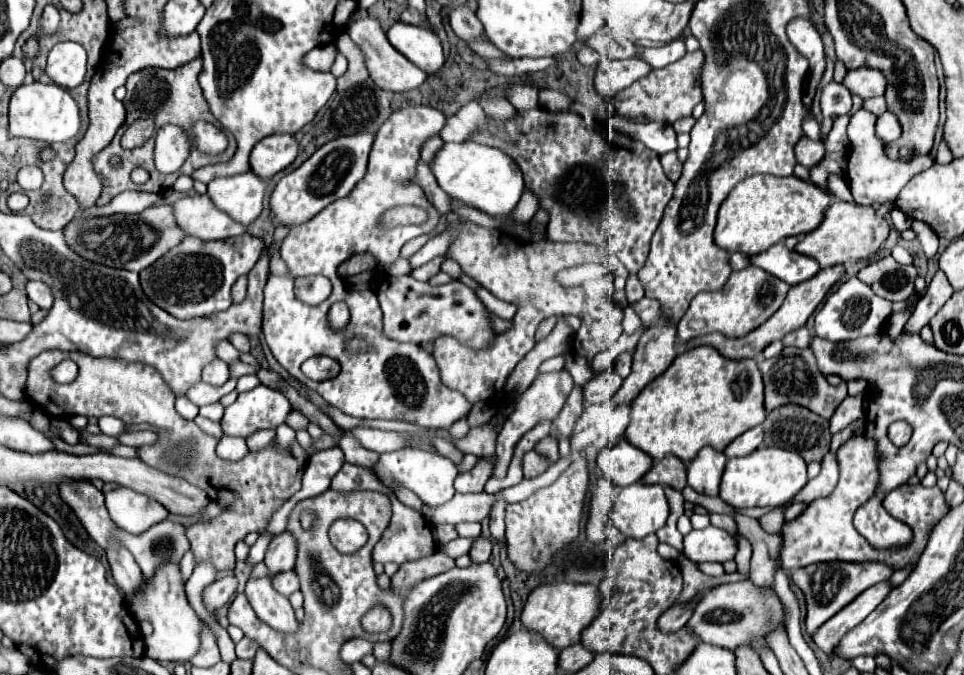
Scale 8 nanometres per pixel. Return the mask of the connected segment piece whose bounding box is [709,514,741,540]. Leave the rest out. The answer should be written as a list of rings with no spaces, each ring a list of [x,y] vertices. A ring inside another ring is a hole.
[[[709,514],[711,518],[711,524],[717,526],[717,528],[723,528],[725,532],[729,532],[735,540],[741,538],[739,530],[737,530],[737,522],[733,520],[733,516],[727,516],[727,514]]]

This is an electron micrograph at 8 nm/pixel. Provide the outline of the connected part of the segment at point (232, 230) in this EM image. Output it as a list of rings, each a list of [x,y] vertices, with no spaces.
[[[185,196],[171,204],[177,226],[187,234],[201,240],[223,240],[245,234],[245,226],[215,210],[213,202],[203,196]]]

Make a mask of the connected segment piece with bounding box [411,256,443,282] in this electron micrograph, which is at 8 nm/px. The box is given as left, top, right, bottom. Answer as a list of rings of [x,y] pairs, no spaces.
[[[437,256],[437,258],[433,258],[431,262],[423,264],[419,270],[411,272],[411,276],[413,276],[415,280],[423,280],[423,282],[427,282],[431,276],[435,276],[435,274],[441,270],[441,262],[443,262],[443,256]]]

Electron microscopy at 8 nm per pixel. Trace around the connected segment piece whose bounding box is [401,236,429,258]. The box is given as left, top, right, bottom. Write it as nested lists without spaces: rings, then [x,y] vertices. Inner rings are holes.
[[[429,236],[413,238],[411,242],[407,242],[407,244],[401,248],[401,256],[403,256],[403,258],[409,258],[409,256],[411,256],[411,254],[415,254],[415,252],[417,252],[417,250],[427,242],[427,240],[429,240]]]

